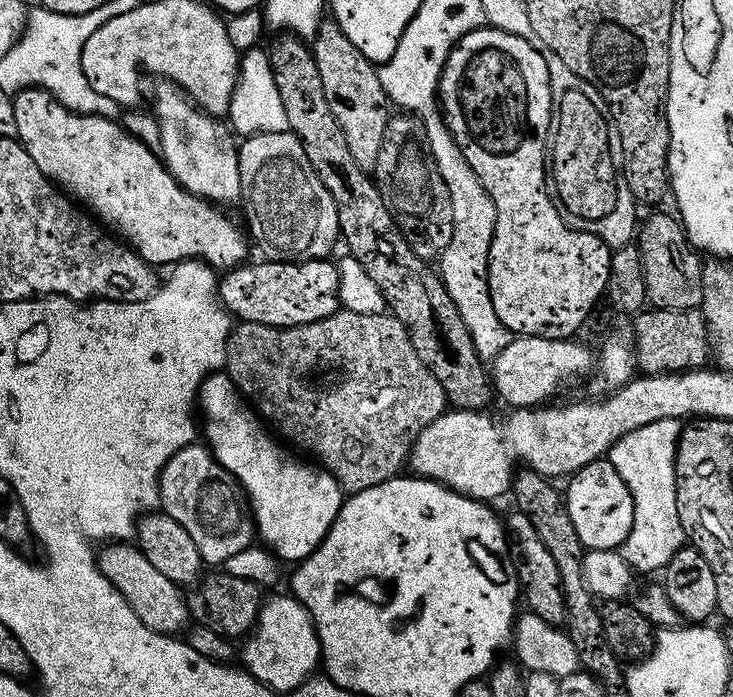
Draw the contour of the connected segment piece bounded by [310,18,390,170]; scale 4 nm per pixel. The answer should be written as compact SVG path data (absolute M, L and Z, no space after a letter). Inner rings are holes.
M331 18L321 21L316 36L310 40L310 47L318 75L322 77L322 91L326 94L326 102L330 102L330 114L338 118L338 126L342 126L342 134L346 134L346 146L350 146L354 162L362 169L375 169L390 115L390 101L382 90L382 82L378 82L377 65L360 53L358 46L342 34Z

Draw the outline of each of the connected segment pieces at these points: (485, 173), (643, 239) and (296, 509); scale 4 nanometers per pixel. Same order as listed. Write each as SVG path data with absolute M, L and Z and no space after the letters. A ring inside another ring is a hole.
M491 26L475 28L470 34L466 34L450 50L450 54L444 63L444 69L440 75L440 87L438 89L438 104L442 109L444 123L450 130L450 134L458 142L466 162L478 174L486 194L494 202L496 221L494 222L494 234L490 242L490 254L488 255L488 289L490 290L490 302L494 306L494 314L507 328L509 333L523 334L525 336L541 336L551 340L566 340L577 335L576 331L584 324L584 319L592 312L592 307L601 302L607 286L607 275L610 274L610 264L613 249L607 248L598 238L589 232L579 232L577 228L571 228L560 217L550 195L550 189L546 179L546 145L550 140L550 129L554 124L554 97L552 95L553 77L548 73L548 63L542 58L542 54L526 38L515 36L513 32L503 32Z
M656 210L653 216L643 217L638 228L638 247L640 249L642 270L645 272L645 294L647 303L653 308L666 310L699 309L702 302L702 260L697 249L692 247L684 234L684 226L671 211Z
M221 370L208 374L204 383L200 385L198 408L199 411L204 411L202 436L205 438L203 437L203 439L211 449L212 456L217 463L226 469L239 487L244 489L252 511L255 531L260 531L261 538L265 540L261 541L281 561L299 562L304 560L326 538L340 505L346 499L345 493L342 491L340 483L329 472L321 470L315 463L307 464L306 461L291 456L283 448L285 445L265 427L261 417L250 407L249 401L241 396L237 381L232 381L226 373L227 371Z

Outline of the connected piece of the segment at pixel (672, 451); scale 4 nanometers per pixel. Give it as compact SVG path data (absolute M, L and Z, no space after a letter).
M679 419L650 422L648 425L625 433L606 453L614 470L628 487L632 499L630 505L632 525L628 528L628 537L618 545L618 551L629 567L637 573L652 572L655 568L656 571L663 569L664 565L670 562L670 558L674 558L676 551L686 544L676 505L676 447L680 441L681 431L682 424Z

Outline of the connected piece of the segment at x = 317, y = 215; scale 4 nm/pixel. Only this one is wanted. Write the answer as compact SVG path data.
M289 130L282 133L258 133L247 137L239 145L238 174L240 175L240 194L244 212L248 215L248 228L256 240L261 240L272 251L273 257L284 262L302 260L322 260L331 257L332 247L341 239L338 226L338 210L330 190L322 186L322 178L310 166L302 142Z

